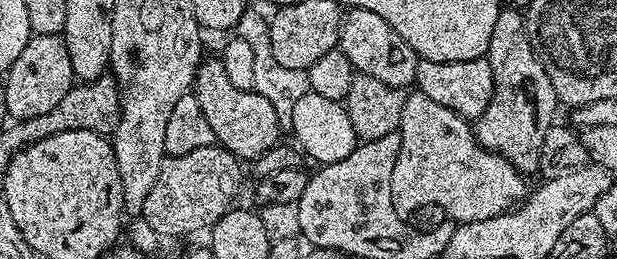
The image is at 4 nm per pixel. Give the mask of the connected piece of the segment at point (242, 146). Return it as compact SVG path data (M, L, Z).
M204 60L195 72L193 92L209 127L213 127L216 142L240 159L254 159L269 151L280 140L281 126L273 103L265 95L249 89L238 89L225 79L222 60Z

